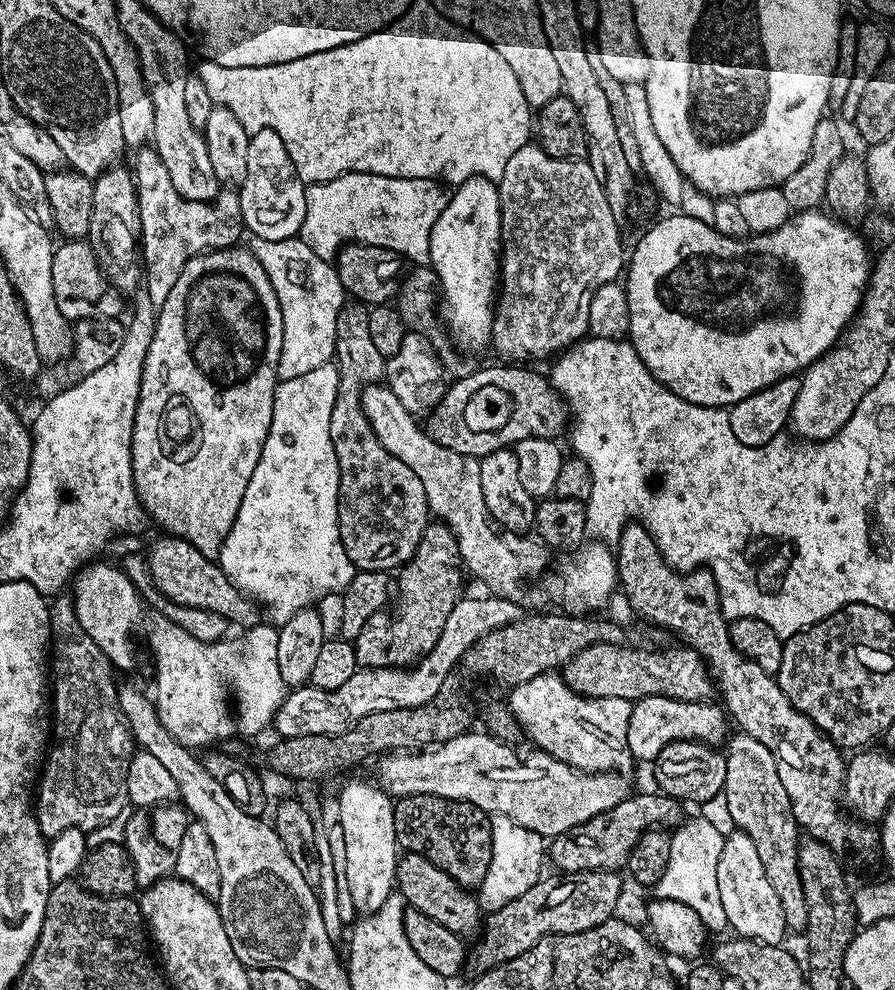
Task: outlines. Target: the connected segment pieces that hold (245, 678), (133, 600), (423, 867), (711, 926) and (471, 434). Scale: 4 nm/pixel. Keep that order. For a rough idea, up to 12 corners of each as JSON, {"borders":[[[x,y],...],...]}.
{"borders":[[[156,617],[156,713],[198,750],[275,721],[278,631],[200,640]],[[89,563],[72,605],[105,661],[136,660],[140,596],[122,569]],[[404,852],[395,887],[407,907],[465,934],[481,927],[481,901]],[[708,820],[671,833],[655,895],[728,928],[718,887],[725,833]],[[528,366],[469,371],[426,431],[476,459],[559,439],[567,401]]]}

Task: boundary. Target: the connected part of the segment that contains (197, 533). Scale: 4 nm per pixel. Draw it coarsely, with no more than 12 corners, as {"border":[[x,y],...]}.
{"border":[[190,258],[142,370],[151,523],[219,557],[274,414],[282,310]]}

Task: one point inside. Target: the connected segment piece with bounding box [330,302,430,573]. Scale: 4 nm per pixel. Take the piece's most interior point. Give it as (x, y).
(383, 513)

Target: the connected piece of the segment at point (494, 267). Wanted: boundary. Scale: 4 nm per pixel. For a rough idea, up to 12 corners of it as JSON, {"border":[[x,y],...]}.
{"border":[[455,185],[430,230],[441,317],[456,346],[491,343],[500,189]]}

